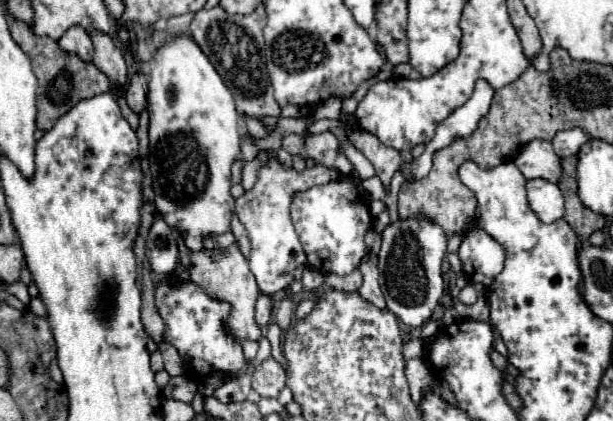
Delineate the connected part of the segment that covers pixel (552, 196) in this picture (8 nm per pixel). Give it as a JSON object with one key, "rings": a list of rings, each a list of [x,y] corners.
{"rings":[[[531,179],[527,183],[527,199],[543,223],[555,223],[563,217],[563,195],[557,185],[545,179]]]}

